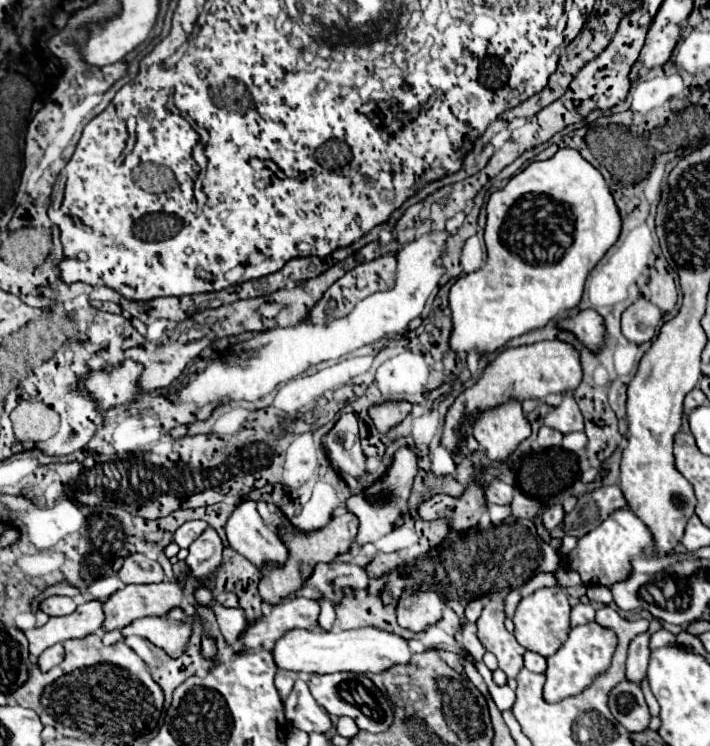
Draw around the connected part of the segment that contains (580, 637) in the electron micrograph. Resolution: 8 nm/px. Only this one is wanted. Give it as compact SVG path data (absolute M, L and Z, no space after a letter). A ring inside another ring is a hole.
M596 622L572 628L568 634L568 640L562 644L562 648L548 658L544 698L548 702L556 702L556 700L562 700L564 696L574 696L576 692L582 692L600 672L604 672L608 668L614 646L616 646L614 632L598 626Z

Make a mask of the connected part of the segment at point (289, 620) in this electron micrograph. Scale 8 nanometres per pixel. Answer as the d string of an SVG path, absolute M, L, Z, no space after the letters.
M300 596L294 598L294 600L286 600L286 602L272 606L272 612L268 616L262 614L260 618L256 618L254 624L250 624L242 632L242 650L240 652L256 652L256 650L260 650L262 644L274 644L282 634L286 634L292 628L312 628L312 626L316 626L318 612L320 612L318 602L308 600L308 598L300 598Z

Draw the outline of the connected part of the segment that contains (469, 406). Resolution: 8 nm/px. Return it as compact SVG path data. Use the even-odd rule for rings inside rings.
M560 340L552 342L536 342L530 346L518 346L518 348L506 348L502 350L482 372L478 382L470 386L468 390L460 392L452 406L446 412L444 418L444 434L442 434L442 444L450 450L454 456L454 448L458 440L466 434L470 434L470 424L468 424L468 414L476 416L476 412L482 412L486 408L494 408L502 402L508 402L510 398L520 398L526 400L530 396L534 398L546 398L550 394L564 394L564 392L574 392L578 384L582 382L582 368L578 360L578 352Z

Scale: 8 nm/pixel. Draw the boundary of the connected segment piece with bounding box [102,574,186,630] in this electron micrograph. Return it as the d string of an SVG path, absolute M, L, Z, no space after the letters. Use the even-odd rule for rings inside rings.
M180 574L174 580L164 580L158 584L128 584L122 590L114 592L106 602L104 602L104 630L120 630L124 624L130 624L136 618L144 616L164 616L170 608L180 606L184 600L184 584L186 584L186 574Z

